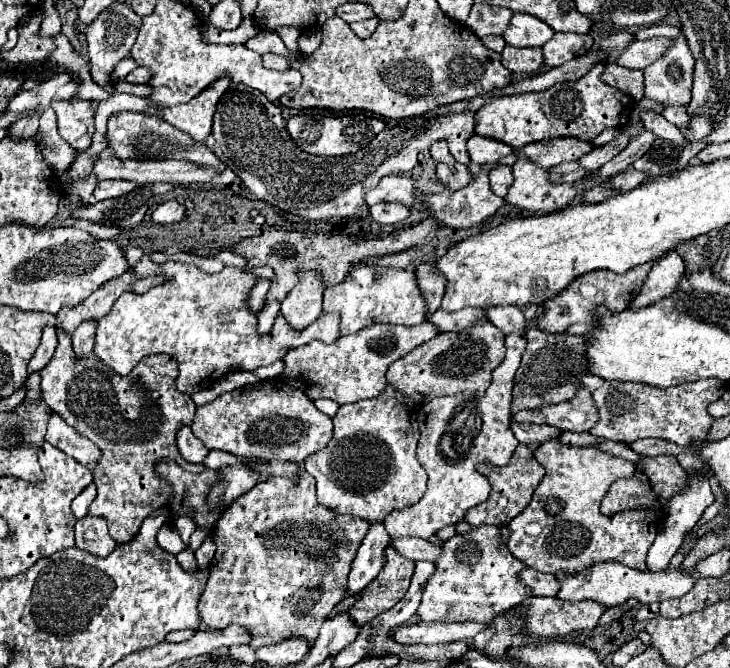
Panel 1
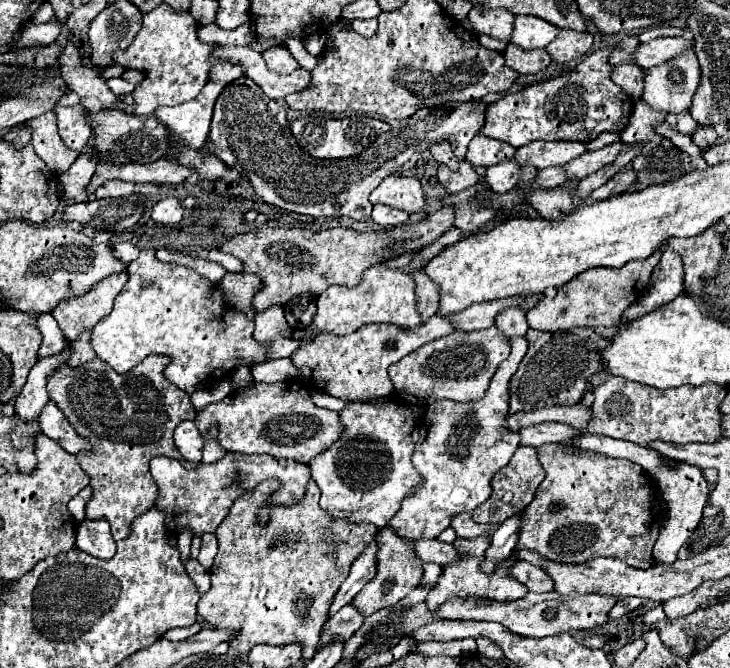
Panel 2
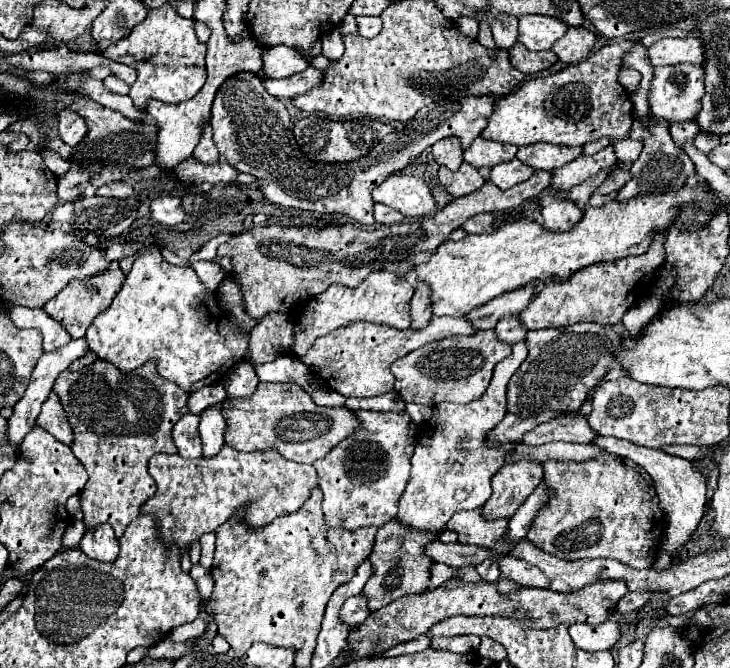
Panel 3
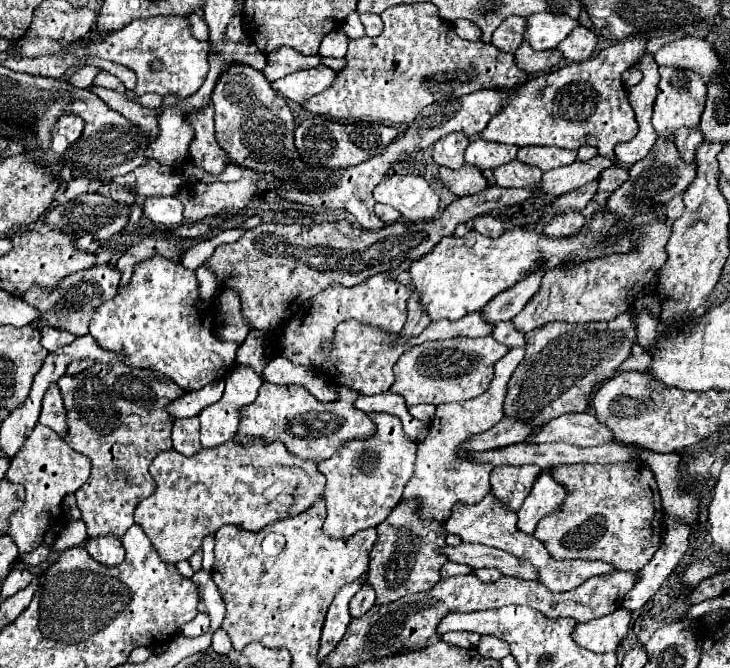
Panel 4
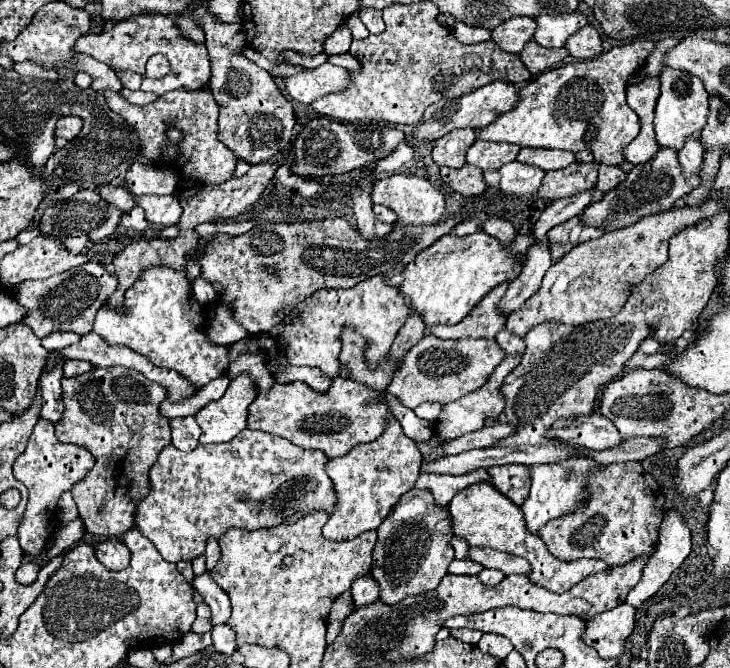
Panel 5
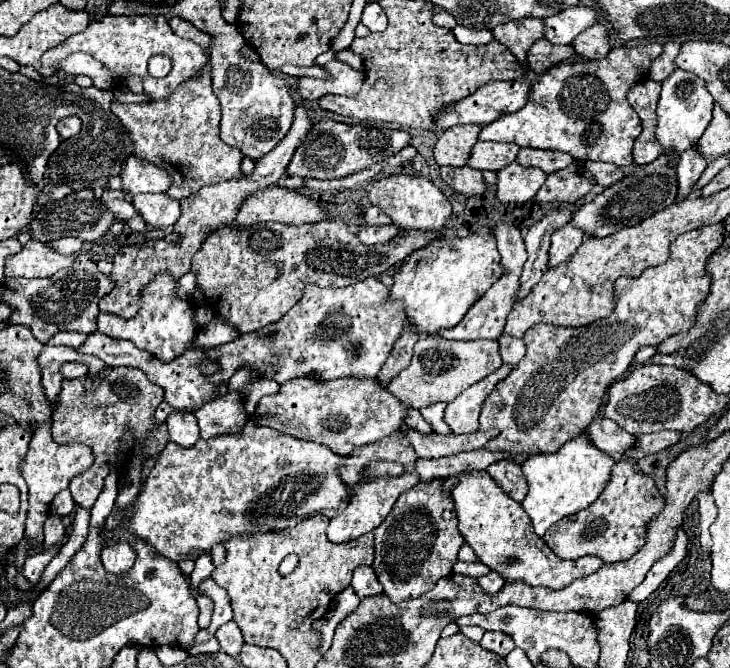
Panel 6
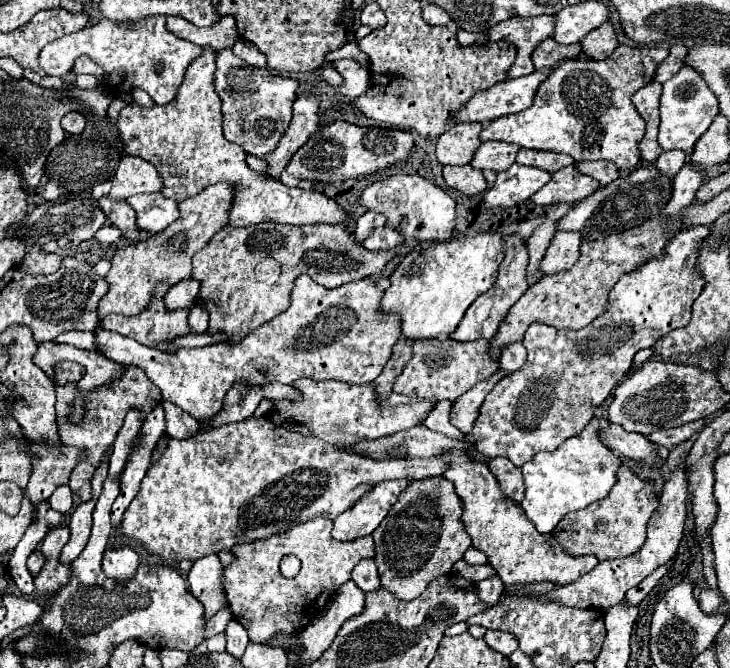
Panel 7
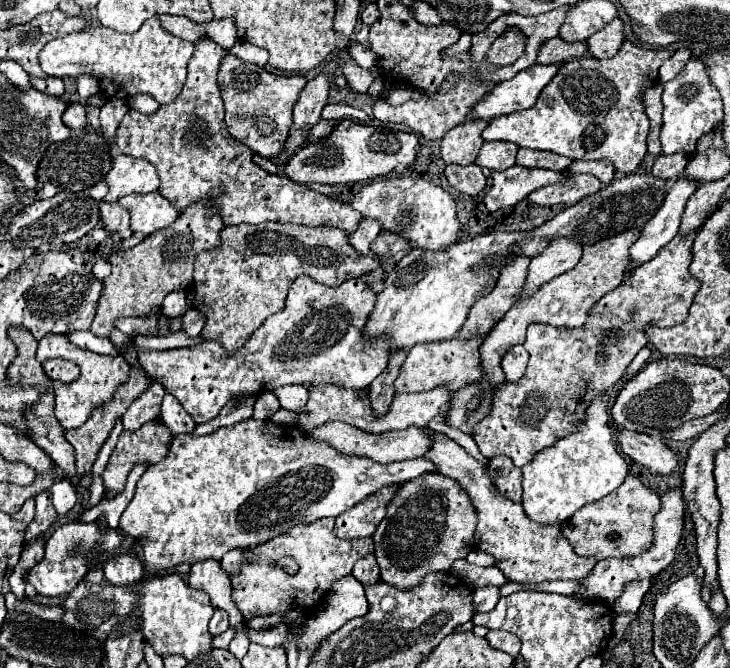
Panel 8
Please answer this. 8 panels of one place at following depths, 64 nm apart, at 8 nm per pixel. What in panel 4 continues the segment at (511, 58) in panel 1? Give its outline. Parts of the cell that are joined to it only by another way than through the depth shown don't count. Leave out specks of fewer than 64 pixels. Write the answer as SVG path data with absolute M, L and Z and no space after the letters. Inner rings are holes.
M524 42L514 52L514 60L526 74L540 74L540 72L548 72L554 64L558 64L562 60L562 54L558 50L536 52L530 48L530 44Z

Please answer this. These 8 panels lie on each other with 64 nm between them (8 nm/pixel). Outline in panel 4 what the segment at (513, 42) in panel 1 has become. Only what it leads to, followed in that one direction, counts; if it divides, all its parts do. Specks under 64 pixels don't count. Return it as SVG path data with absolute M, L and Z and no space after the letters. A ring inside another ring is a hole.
M532 14L526 18L524 40L534 50L552 50L576 26L580 26L580 22L564 14Z

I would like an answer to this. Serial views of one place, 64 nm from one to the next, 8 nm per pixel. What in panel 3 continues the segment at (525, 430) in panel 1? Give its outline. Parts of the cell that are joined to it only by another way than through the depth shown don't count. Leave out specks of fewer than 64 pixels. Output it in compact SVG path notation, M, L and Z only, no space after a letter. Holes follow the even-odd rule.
M560 416L550 422L544 422L532 432L524 434L522 444L538 446L548 442L578 442L578 444L590 444L596 438L592 428L588 426L588 416Z

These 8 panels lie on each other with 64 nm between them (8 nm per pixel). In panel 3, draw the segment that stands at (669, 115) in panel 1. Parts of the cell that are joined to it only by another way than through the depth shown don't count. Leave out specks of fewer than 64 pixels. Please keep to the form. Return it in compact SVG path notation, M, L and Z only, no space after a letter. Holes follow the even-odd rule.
M694 120L670 124L670 134L672 134L672 138L674 138L674 142L678 146L682 146L684 142L692 142L698 132L700 132L700 128L698 128L698 124Z

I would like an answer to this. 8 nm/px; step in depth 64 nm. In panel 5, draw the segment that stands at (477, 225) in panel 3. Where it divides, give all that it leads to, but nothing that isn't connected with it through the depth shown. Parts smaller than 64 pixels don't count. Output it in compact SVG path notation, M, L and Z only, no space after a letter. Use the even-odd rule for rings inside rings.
M498 218L486 220L486 222L482 224L482 232L498 238L500 242L502 242L502 240L504 240L504 242L512 242L514 236L516 236L516 228L514 228L510 222L498 220Z

